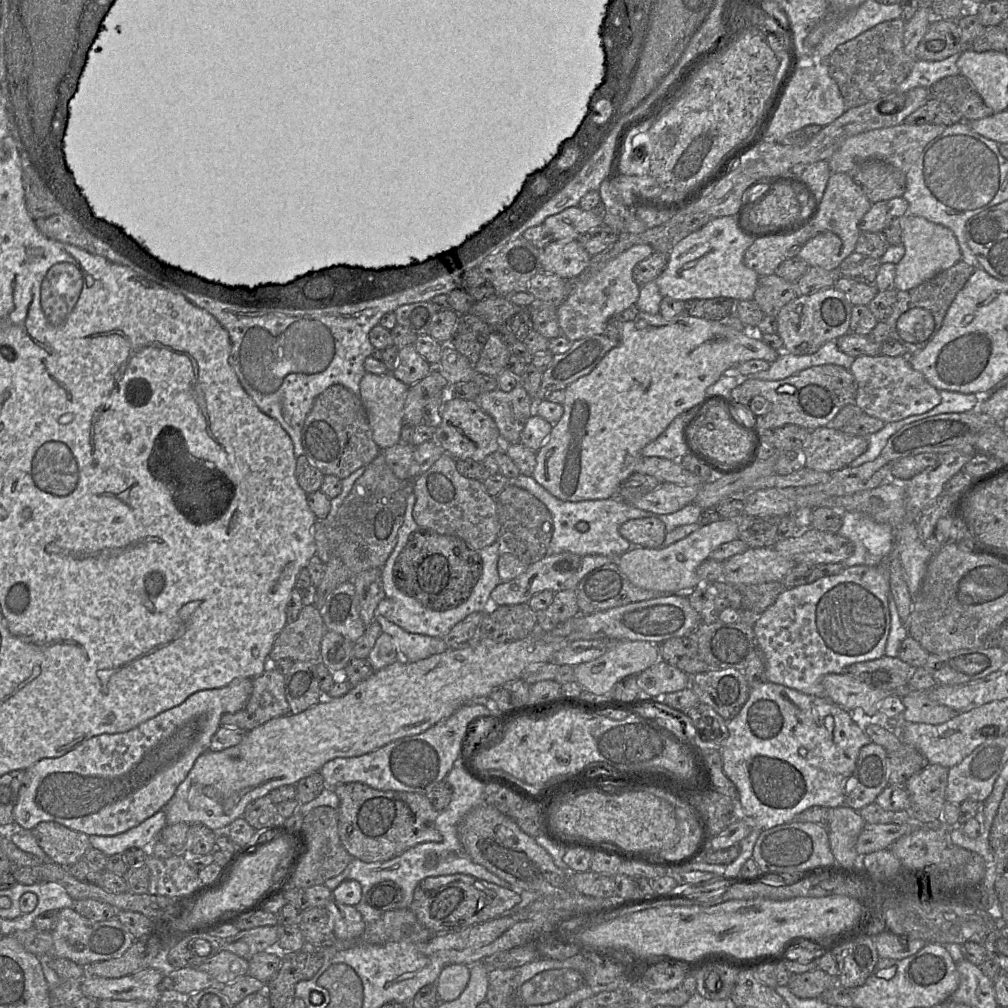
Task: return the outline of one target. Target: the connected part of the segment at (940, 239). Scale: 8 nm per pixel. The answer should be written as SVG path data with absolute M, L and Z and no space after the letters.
M909 213L899 219L905 253L896 264L895 289L897 291L913 289L962 259L958 242L950 229Z

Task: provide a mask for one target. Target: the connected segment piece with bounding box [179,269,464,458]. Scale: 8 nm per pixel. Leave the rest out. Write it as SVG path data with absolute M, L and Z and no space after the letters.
M457 269L424 285L393 294L385 298L355 305L313 310L286 310L243 307L221 302L208 296L194 293L184 288L179 291L192 304L210 313L227 330L231 342L229 362L241 386L266 415L273 418L287 432L293 443L297 457L304 454L301 432L305 419L312 409L315 399L327 388L341 385L356 397L360 395L360 382L366 371L364 362L373 355L374 347L369 340L373 327L381 318L405 304L427 303L434 297L446 295L460 288L463 269Z

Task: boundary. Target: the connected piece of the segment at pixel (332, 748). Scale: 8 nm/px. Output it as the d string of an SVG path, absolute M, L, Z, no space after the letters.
M478 628L475 640L461 647L449 648L417 662L400 658L375 671L371 677L353 686L342 697L330 698L323 694L323 699L318 704L299 714L290 713L267 721L247 732L235 746L221 751L205 751L197 758L185 780L163 808L167 825L180 822L200 823L214 832L225 832L235 819L243 816L252 801L267 796L281 786L295 785L301 779L319 772L332 759L356 757L372 752L392 741L426 731L468 703L488 701L493 689L521 678L522 672L529 665L552 661L555 653L552 644L536 638L537 635L547 632L549 631L537 629L527 638L501 643L489 638L479 638Z

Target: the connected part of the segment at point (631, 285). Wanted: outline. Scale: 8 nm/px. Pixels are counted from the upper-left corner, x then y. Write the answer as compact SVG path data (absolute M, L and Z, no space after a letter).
M636 244L621 252L589 278L576 278L565 300L557 306L558 323L562 335L570 342L605 334L607 322L613 316L635 305L639 298L640 285L633 277L635 266L648 258L654 249L649 244Z

